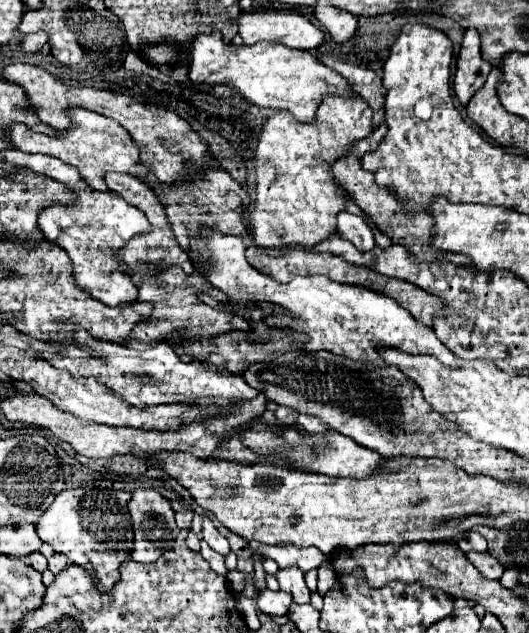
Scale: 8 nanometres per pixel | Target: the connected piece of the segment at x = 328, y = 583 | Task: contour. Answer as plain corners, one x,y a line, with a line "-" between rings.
325,560
323,566
319,568
319,594
325,596
327,590
331,590
333,584
335,584
335,574
331,570
331,562

